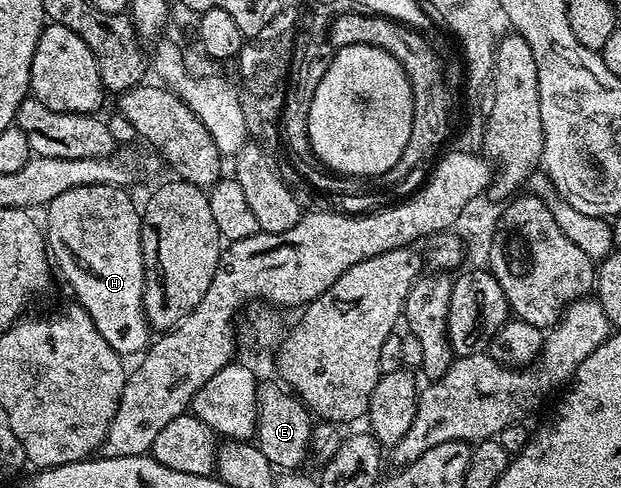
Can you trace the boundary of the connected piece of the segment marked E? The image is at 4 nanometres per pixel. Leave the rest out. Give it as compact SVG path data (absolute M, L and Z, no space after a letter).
M261 383L256 390L256 435L255 443L266 454L276 470L296 470L304 459L309 459L312 446L314 416L299 396L287 387Z

